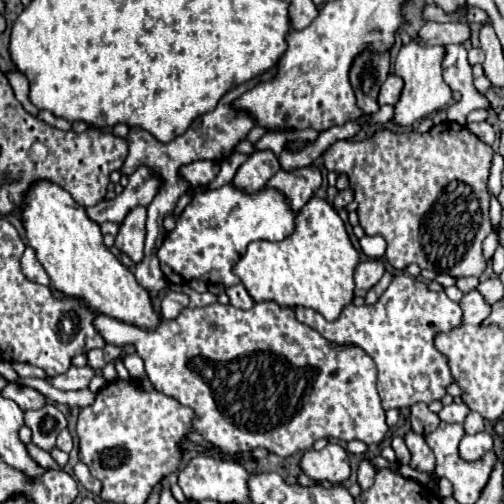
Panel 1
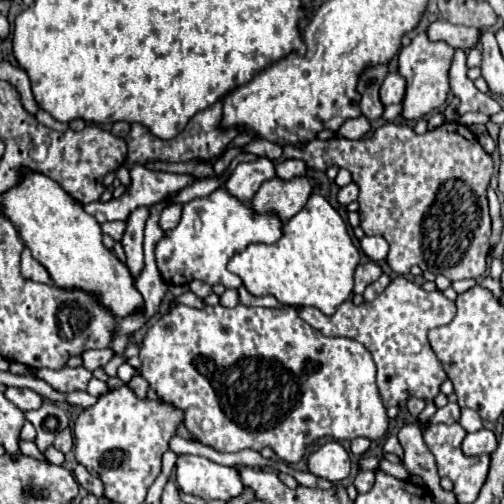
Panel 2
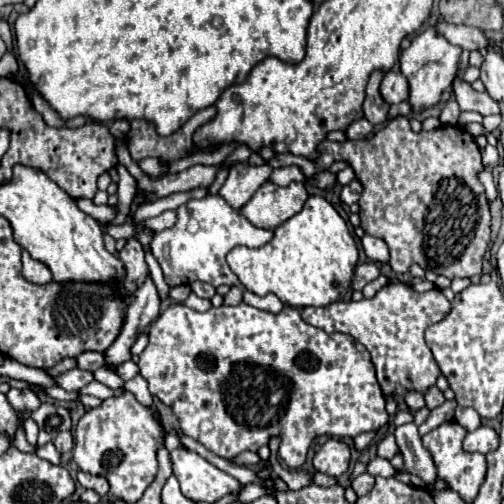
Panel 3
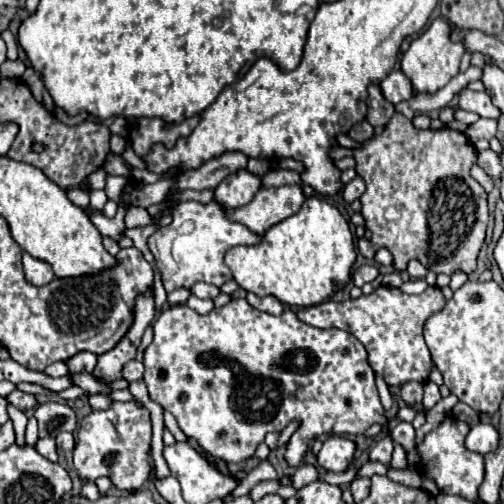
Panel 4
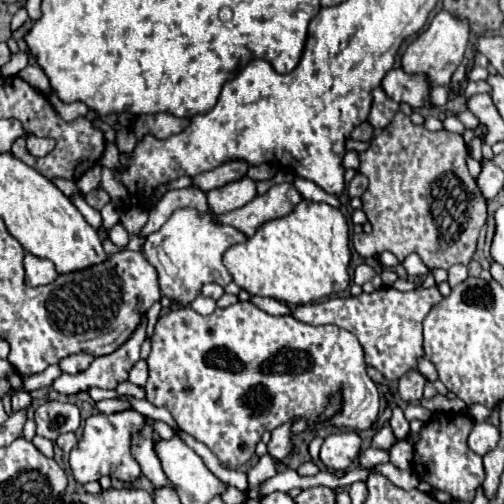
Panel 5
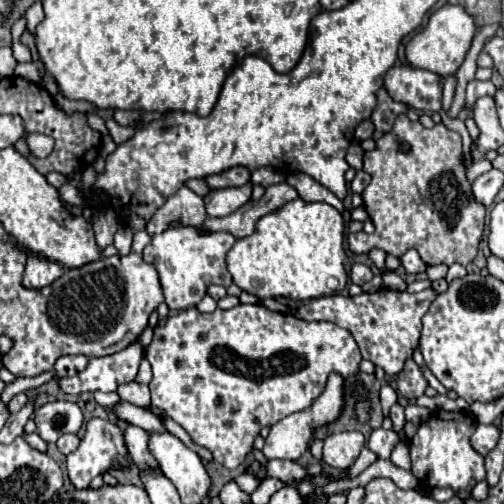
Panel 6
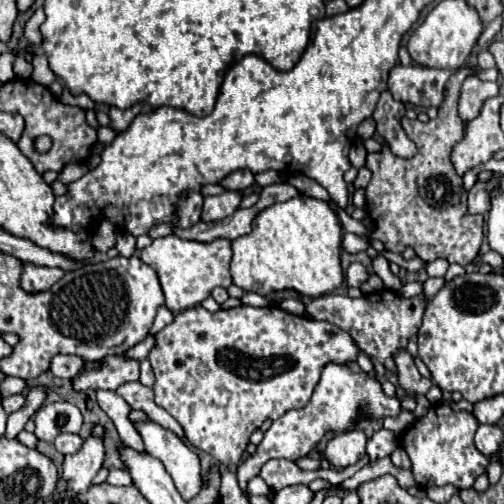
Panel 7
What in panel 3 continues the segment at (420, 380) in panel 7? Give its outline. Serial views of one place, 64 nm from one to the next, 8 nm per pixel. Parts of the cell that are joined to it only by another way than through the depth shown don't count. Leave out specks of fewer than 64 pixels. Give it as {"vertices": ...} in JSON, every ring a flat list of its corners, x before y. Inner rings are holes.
{"vertices":[[414,390,406,392,404,400,406,400,406,404,408,404,408,408,410,408,412,412,416,412,416,410,420,410,420,408,424,406,424,398,422,398,422,394,420,394,420,392,414,392]]}

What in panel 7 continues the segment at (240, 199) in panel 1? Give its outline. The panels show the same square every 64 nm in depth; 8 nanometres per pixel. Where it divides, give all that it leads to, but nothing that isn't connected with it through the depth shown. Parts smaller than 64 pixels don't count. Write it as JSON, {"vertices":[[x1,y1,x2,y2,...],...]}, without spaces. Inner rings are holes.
{"vertices":[[172,234,154,240,148,248,140,252,140,260,156,270,166,296,166,308,172,312,182,312,200,304,204,298,210,296,212,288,216,286,228,288,232,284,230,256,230,240,214,240,212,244,200,244,192,240,180,240]]}

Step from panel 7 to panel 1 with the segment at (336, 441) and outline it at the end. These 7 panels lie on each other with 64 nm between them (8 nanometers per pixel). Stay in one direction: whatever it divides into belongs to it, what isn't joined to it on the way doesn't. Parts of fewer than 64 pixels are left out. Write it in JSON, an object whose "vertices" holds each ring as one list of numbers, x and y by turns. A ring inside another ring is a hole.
{"vertices":[[326,444,322,450,308,450,300,462,302,470,314,480,340,484,350,476,350,460,340,444]]}

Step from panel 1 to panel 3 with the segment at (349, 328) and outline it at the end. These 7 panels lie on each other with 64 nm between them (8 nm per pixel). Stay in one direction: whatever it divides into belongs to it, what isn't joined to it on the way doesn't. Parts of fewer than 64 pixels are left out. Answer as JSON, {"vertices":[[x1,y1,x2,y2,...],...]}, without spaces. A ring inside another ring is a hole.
{"vertices":[[398,282,384,286,372,298,362,298,360,302,338,300,328,304,326,308,302,308,300,316,308,324,322,328,328,334,336,330,354,336,370,352,376,374,380,376,382,392,388,396,394,394,404,396,404,392,408,390,426,392,430,386,436,384,440,370,436,360,432,358,430,348,424,342,424,330,428,324,442,320,448,308,450,302,438,288,418,294,412,292,408,284]]}

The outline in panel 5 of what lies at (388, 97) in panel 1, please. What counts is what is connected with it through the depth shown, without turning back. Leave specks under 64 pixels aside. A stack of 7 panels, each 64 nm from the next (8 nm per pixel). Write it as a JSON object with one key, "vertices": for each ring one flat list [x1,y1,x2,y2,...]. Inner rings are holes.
{"vertices":[[392,68,382,80,382,88,394,102,406,102,412,108,432,108,432,86,426,74,408,74,402,68]]}

